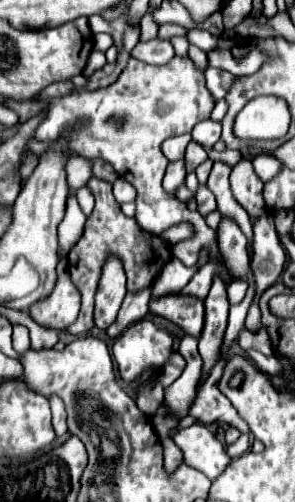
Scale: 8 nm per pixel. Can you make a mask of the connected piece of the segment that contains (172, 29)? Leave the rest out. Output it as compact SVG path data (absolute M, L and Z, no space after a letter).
M164 23L164 25L160 25L160 29L158 29L158 39L172 39L172 37L176 37L176 35L186 35L188 31L184 29L184 27L180 27L180 25L176 25L176 23Z

